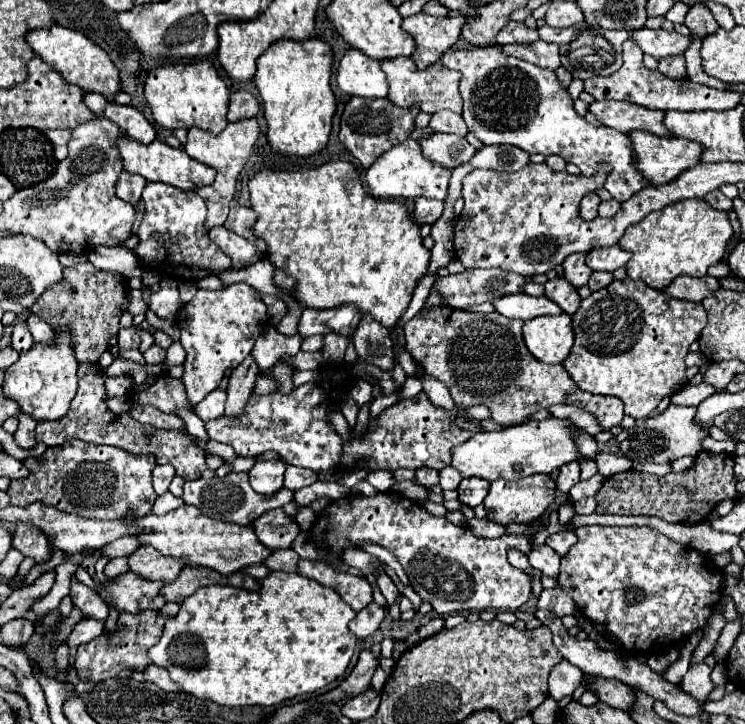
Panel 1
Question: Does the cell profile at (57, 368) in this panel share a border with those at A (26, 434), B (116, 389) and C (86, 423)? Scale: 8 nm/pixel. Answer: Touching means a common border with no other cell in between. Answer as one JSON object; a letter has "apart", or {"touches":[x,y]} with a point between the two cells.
{"A":{"touches":[29,415]},"B":"apart","C":{"touches":[70,403]}}

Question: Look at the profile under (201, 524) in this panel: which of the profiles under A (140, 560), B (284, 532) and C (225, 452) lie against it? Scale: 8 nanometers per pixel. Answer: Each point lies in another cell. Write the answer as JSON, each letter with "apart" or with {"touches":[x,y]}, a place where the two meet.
{"A":{"touches":[165,554]},"B":{"touches":[259,540]},"C":"apart"}

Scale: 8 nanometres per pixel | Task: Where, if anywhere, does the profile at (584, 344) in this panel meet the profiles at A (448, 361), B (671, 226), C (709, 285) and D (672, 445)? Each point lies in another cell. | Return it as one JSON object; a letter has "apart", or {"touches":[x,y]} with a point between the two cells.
{"A":{"touches":[591,392]},"B":{"touches":[645,283]},"C":{"touches":[679,298]},"D":{"touches":[646,417]}}

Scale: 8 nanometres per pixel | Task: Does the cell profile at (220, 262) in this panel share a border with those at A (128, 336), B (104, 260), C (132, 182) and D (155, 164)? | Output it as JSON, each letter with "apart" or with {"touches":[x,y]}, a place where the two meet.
{"A":"apart","B":{"touches":[135,259]},"C":{"touches":[142,190]},"D":{"touches":[171,185]}}

